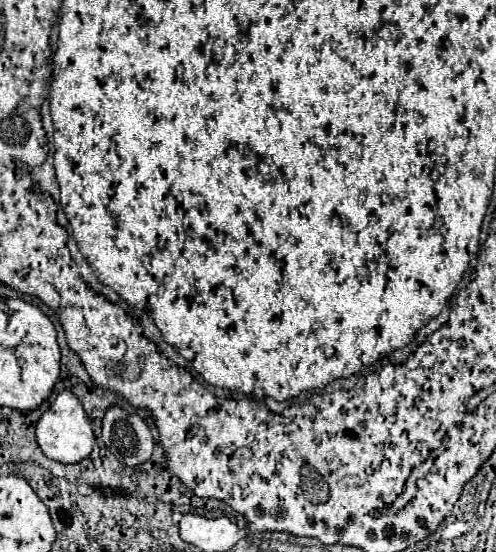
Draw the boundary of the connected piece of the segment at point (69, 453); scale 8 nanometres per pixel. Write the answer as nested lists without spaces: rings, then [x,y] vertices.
[[[63,390],[55,398],[55,402],[49,406],[49,410],[43,412],[43,416],[39,418],[37,442],[39,442],[39,446],[41,446],[41,450],[47,458],[63,462],[63,464],[81,462],[83,458],[87,458],[91,454],[93,444],[95,444],[91,422],[89,422],[89,416],[83,410],[83,404],[79,402],[79,398],[71,390]]]

